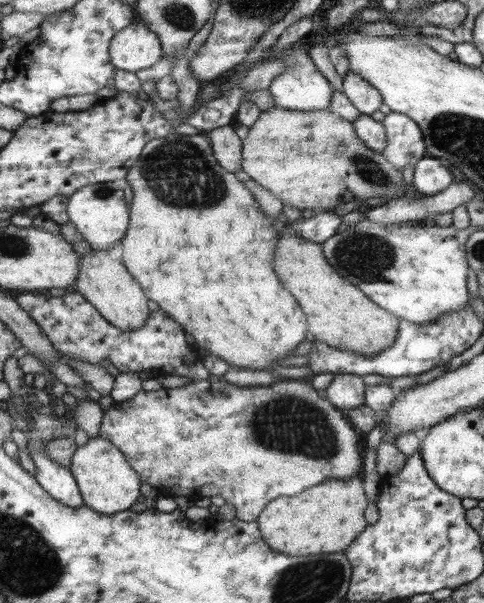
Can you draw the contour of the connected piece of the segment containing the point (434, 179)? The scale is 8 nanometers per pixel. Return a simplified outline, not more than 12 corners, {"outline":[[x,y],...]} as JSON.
{"outline":[[438,158],[414,166],[412,182],[427,196],[443,192],[453,175]]}

